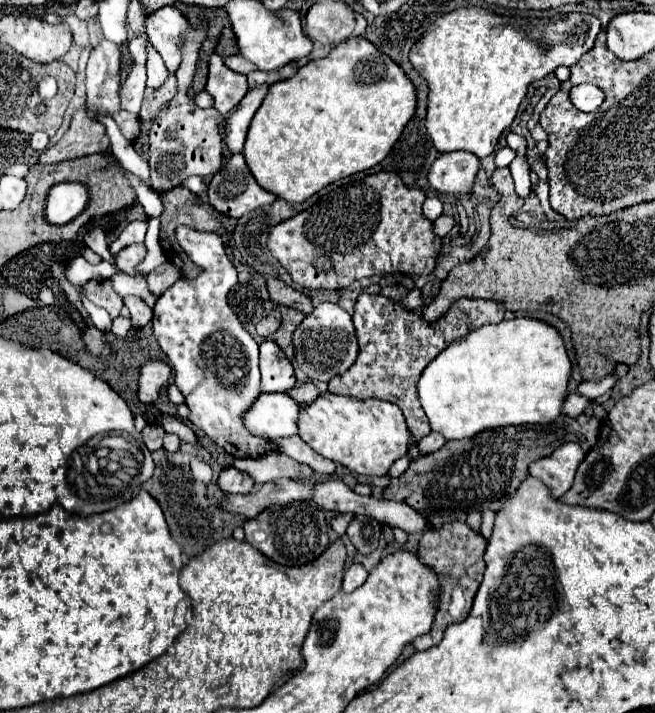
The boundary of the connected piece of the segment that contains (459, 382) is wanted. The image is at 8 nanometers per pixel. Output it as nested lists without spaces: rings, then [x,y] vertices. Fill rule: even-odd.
[[[515,317],[493,325],[483,325],[467,333],[461,341],[453,341],[439,353],[417,381],[421,407],[429,419],[431,431],[441,431],[445,439],[467,439],[487,429],[507,425],[545,425],[561,415],[561,403],[567,395],[571,361],[567,357],[561,335],[547,323]]]

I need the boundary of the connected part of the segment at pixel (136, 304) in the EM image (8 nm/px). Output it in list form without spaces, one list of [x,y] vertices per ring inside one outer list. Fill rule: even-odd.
[[[129,297],[129,299],[123,299],[123,301],[131,311],[131,323],[133,323],[135,329],[141,329],[151,321],[153,311],[141,297]]]

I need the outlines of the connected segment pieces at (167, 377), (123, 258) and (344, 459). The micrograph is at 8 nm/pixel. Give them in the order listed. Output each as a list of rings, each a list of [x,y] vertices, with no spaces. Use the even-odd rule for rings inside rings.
[[[147,361],[141,367],[139,377],[139,399],[143,403],[155,403],[159,389],[171,381],[171,367],[161,361]]]
[[[135,243],[135,245],[129,245],[129,247],[121,249],[115,257],[115,263],[117,263],[117,267],[121,267],[121,271],[125,271],[129,275],[137,275],[135,267],[145,259],[145,253],[147,253],[145,245]]]
[[[325,393],[301,409],[299,437],[309,443],[321,457],[345,465],[361,475],[387,475],[389,467],[407,453],[409,431],[397,405],[381,399],[355,399]]]

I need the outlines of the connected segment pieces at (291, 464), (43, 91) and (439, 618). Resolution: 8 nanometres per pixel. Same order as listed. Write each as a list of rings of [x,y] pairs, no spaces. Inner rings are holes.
[[[271,453],[269,457],[259,457],[259,459],[235,459],[233,467],[253,477],[255,483],[273,481],[277,477],[295,479],[311,475],[311,467],[301,465],[283,453]]]
[[[45,77],[41,83],[39,83],[39,95],[41,95],[41,99],[51,99],[53,95],[55,95],[55,81],[53,81],[53,77]]]
[[[449,523],[441,529],[431,529],[425,531],[421,541],[419,541],[419,549],[417,549],[417,557],[419,561],[433,569],[439,577],[439,609],[433,621],[433,627],[427,635],[417,637],[411,645],[417,651],[425,651],[433,645],[437,645],[443,637],[443,631],[447,629],[447,625],[463,621],[473,605],[473,597],[479,589],[479,583],[483,579],[483,571],[485,571],[485,561],[483,561],[483,553],[485,553],[487,541],[483,535],[473,533],[473,529],[467,523]]]

